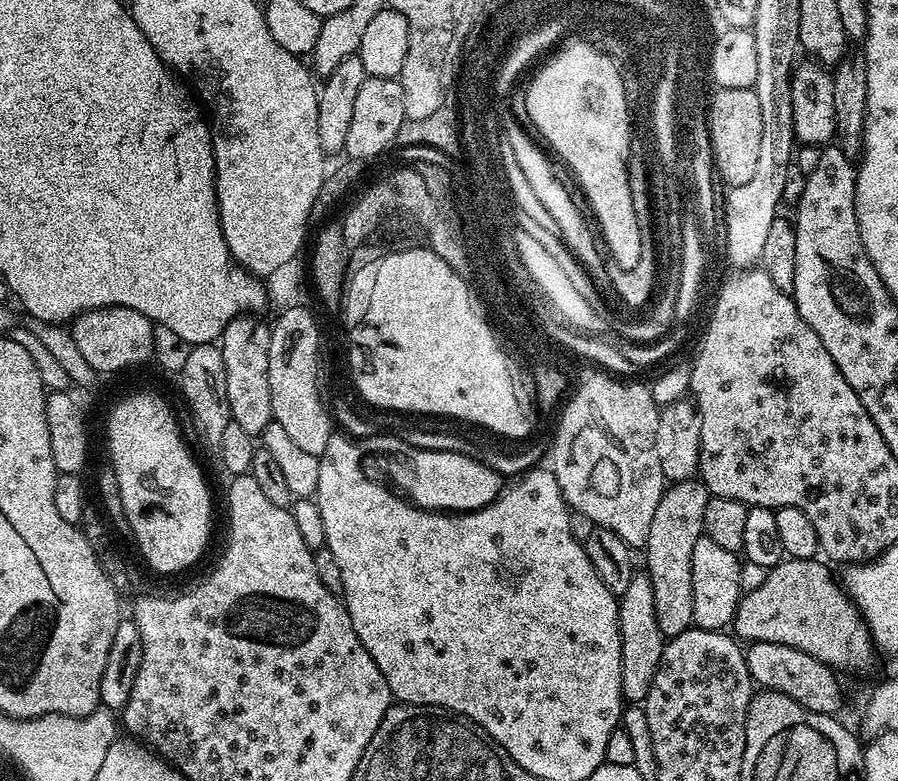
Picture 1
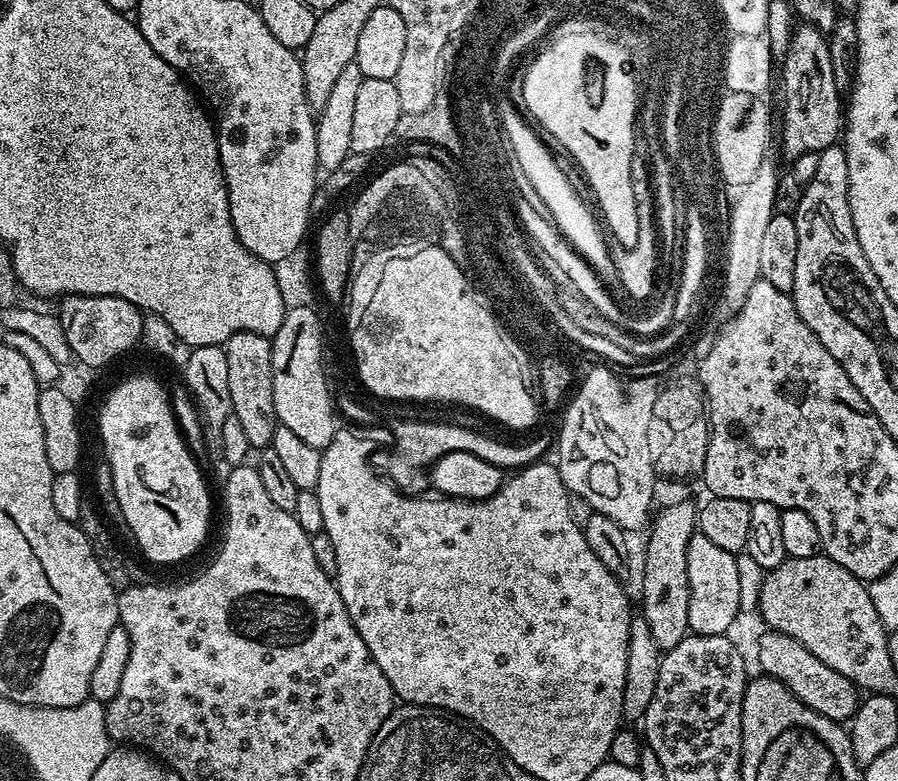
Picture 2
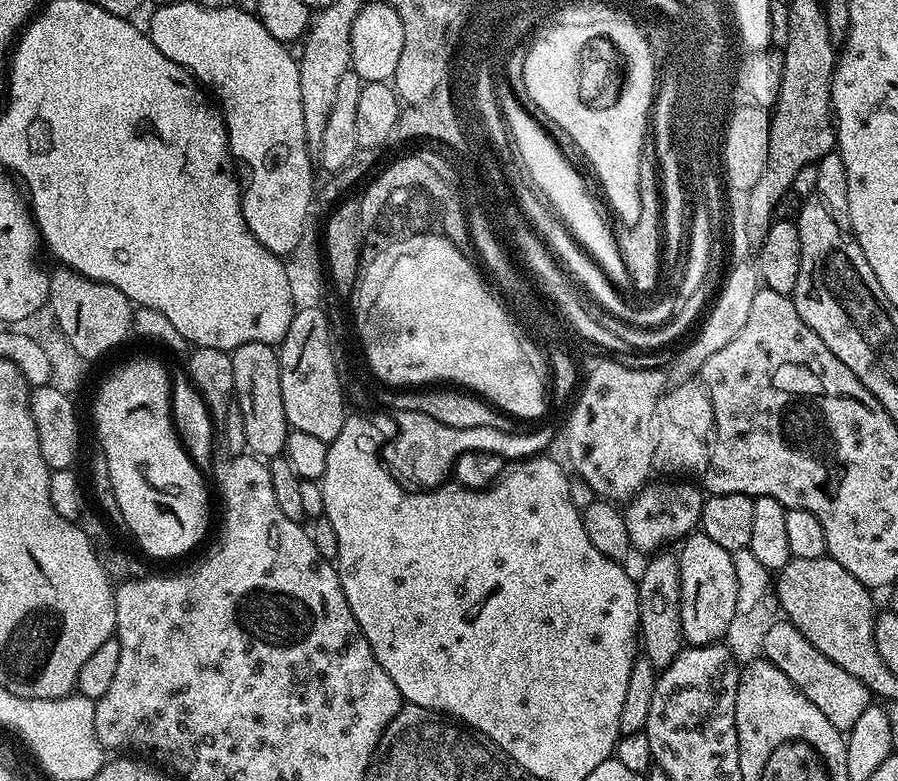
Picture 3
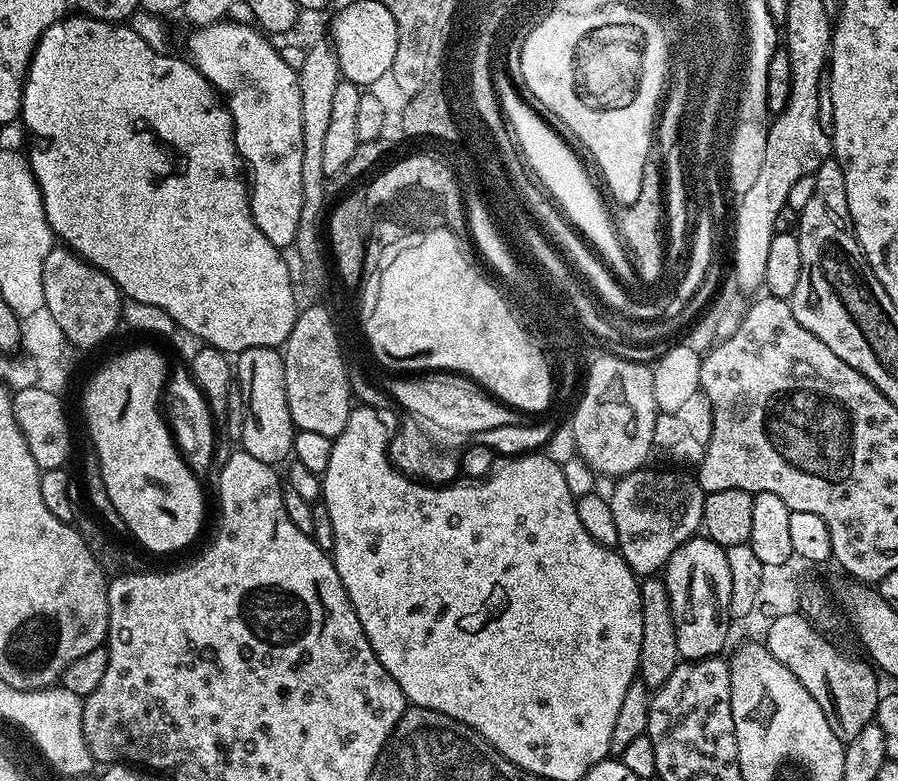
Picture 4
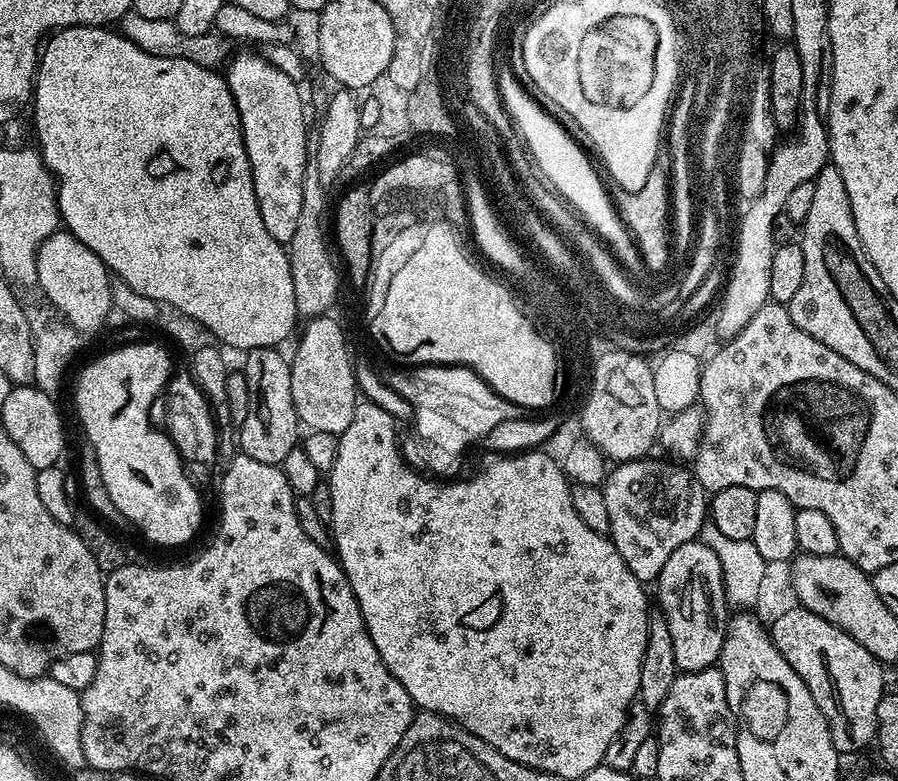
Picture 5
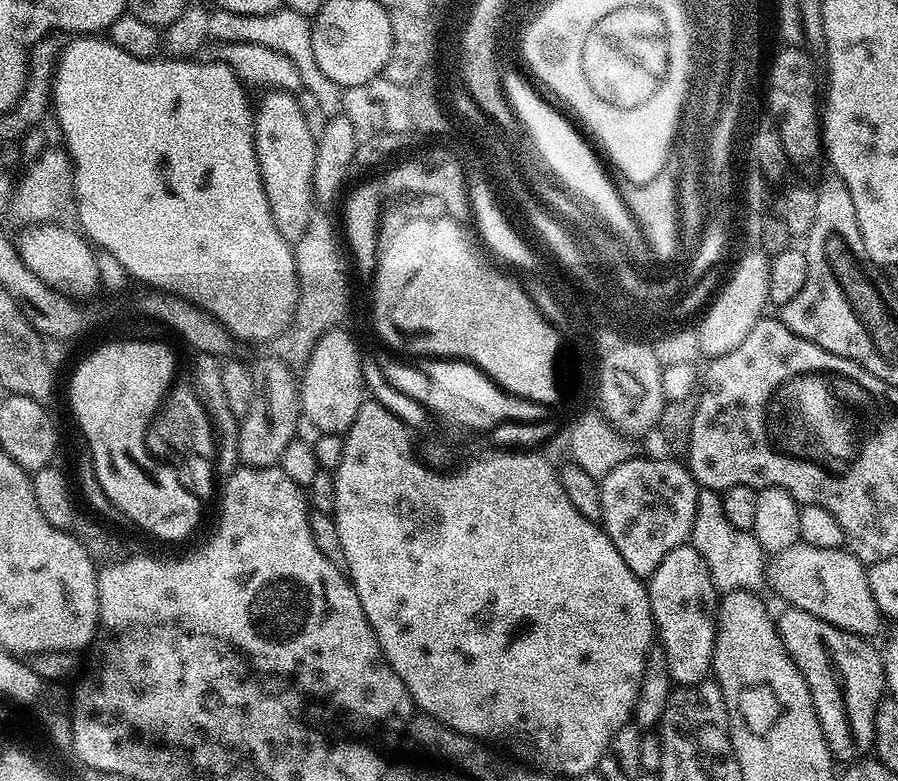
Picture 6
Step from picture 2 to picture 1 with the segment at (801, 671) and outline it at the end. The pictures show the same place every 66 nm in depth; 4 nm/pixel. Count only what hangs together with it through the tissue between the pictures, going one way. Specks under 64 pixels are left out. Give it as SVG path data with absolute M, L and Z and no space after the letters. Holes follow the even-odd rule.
M752 642L747 645L744 657L753 685L761 689L786 694L786 698L794 698L794 702L811 712L836 714L844 704L840 684L836 681L837 673L827 664L818 662L818 658L794 646L782 646L778 642Z

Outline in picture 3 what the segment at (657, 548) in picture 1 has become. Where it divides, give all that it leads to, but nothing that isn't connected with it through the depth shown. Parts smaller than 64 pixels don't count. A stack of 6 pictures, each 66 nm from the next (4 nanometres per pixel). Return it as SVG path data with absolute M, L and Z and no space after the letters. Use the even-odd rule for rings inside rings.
M660 550L636 580L638 590L639 643L642 645L643 659L650 661L656 669L670 666L686 641L682 634L682 598L680 597L680 561L668 550Z

